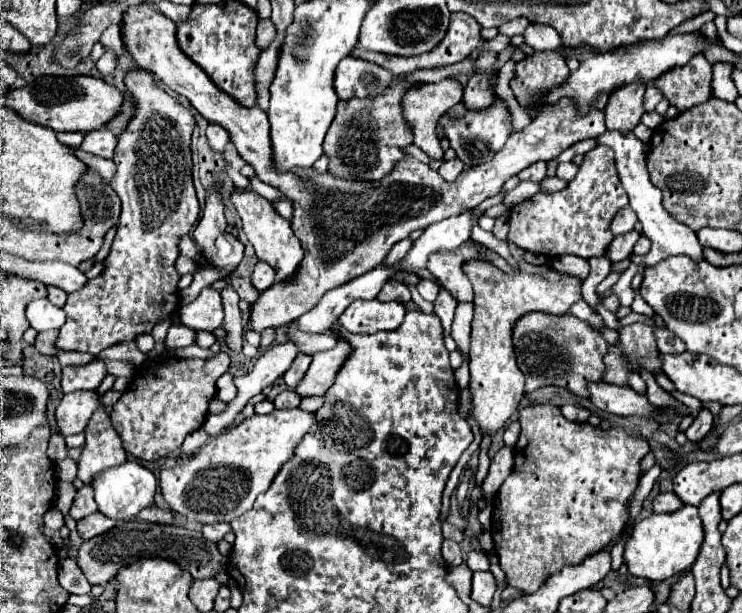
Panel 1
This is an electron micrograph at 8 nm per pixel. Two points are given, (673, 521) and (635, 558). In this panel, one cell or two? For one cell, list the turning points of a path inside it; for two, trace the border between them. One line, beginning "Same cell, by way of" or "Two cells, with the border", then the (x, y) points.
Same cell, by way of (658, 556)

